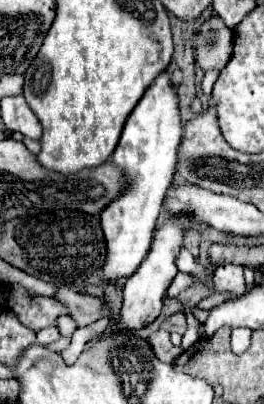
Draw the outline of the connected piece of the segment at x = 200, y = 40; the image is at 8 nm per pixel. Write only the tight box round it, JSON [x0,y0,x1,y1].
[193,16,233,70]

